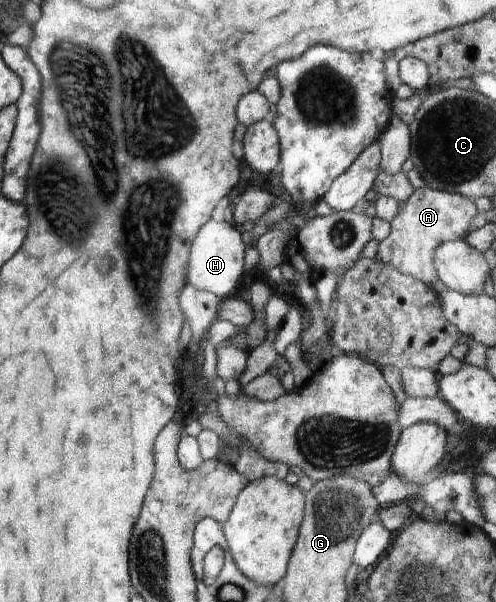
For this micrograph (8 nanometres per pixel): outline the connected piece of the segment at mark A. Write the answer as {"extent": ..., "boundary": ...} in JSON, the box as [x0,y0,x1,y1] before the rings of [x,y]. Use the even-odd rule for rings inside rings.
{"extent":[376,187,477,284],"boundary":[[[428,187],[414,190],[401,206],[400,212],[397,212],[397,216],[391,220],[387,237],[378,242],[376,260],[381,260],[424,284],[435,284],[438,278],[433,266],[433,252],[441,242],[464,239],[471,231],[472,220],[477,214],[473,200],[461,194]]]}

